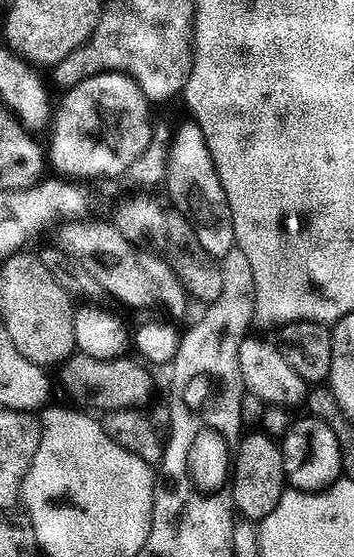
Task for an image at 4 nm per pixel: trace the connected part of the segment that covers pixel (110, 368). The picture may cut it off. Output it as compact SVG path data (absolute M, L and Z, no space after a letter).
M77 352L60 367L59 373L61 373L62 384L69 389L70 396L77 401L74 403L90 402L91 405L98 406L101 412L141 410L145 408L149 397L153 394L153 378L149 375L150 367L138 362L132 362L129 356L103 362Z

